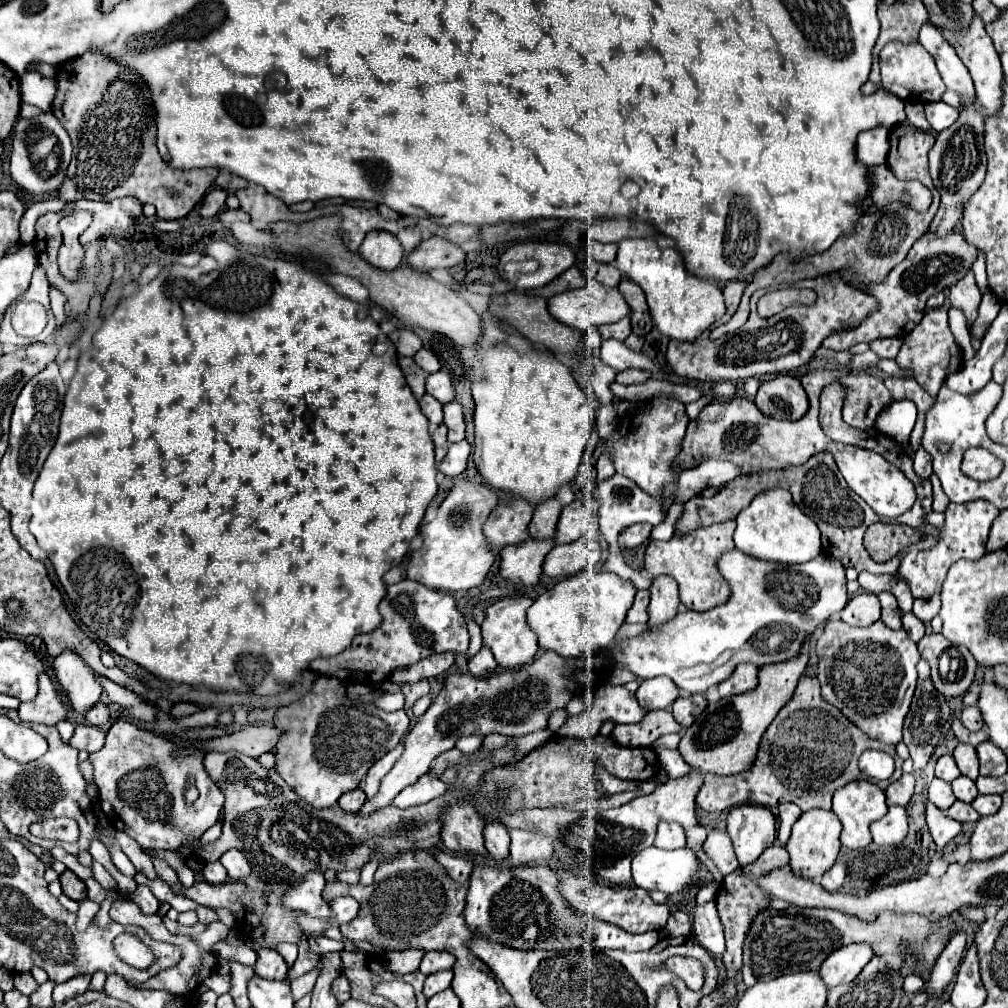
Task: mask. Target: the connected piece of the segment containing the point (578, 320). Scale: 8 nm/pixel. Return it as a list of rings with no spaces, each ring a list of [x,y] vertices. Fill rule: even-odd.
[[[590,280],[584,288],[578,290],[566,290],[562,294],[556,294],[548,300],[548,312],[558,320],[564,322],[566,326],[586,332],[592,326],[602,326],[602,324],[612,324],[618,322],[620,318],[626,316],[626,302],[622,298],[622,294],[618,292],[618,288],[610,290],[608,286],[602,286],[600,282]],[[574,316],[574,318],[572,318]]]

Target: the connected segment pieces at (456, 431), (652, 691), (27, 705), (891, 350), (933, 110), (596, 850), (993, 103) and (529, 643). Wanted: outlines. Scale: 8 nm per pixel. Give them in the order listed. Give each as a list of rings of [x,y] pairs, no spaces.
[[[458,402],[444,404],[444,424],[448,426],[450,444],[464,440],[464,414],[462,414],[462,406]]]
[[[658,676],[658,678],[650,678],[646,682],[640,684],[636,698],[640,702],[640,706],[650,712],[650,710],[666,710],[672,706],[672,702],[678,698],[680,690],[678,686],[674,686],[674,682],[670,682],[670,678],[666,676]]]
[[[40,674],[38,676],[38,696],[30,702],[20,702],[18,712],[20,712],[20,718],[26,722],[56,724],[68,716],[70,708],[62,704],[62,698],[54,682],[46,674]]]
[[[882,338],[870,342],[870,350],[874,350],[880,358],[896,358],[900,346],[902,346],[900,338]]]
[[[928,102],[924,108],[926,108],[926,118],[932,124],[932,130],[936,132],[946,130],[958,120],[958,110],[948,106],[946,102]]]
[[[692,770],[686,778],[678,780],[668,780],[666,784],[658,786],[652,794],[638,796],[618,808],[608,808],[608,810],[566,810],[562,806],[558,808],[532,808],[532,810],[518,810],[518,812],[502,812],[500,820],[508,828],[520,828],[520,830],[534,830],[540,834],[546,834],[554,840],[554,854],[556,862],[564,872],[572,872],[580,876],[580,856],[582,856],[582,868],[588,868],[604,880],[612,888],[624,888],[630,886],[632,874],[630,874],[630,862],[632,858],[652,846],[652,840],[656,836],[656,826],[658,822],[678,822],[686,828],[688,834],[688,846],[694,854],[709,869],[713,875],[714,881],[722,885],[723,877],[721,876],[716,865],[706,856],[702,849],[702,844],[706,840],[706,828],[696,822],[696,804],[694,798],[698,794],[698,786],[702,784],[700,772]]]
[[[974,14],[970,26],[962,32],[954,32],[954,30],[948,30],[948,28],[940,28],[944,40],[956,50],[956,54],[960,56],[960,60],[964,62],[964,66],[970,70],[970,76],[974,80],[974,86],[976,86],[976,98],[978,102],[986,108],[986,114],[996,114],[998,112],[998,106],[1002,104],[1002,88],[1000,88],[1000,82],[1004,78],[1002,74],[1002,66],[1000,66],[1000,56],[998,52],[994,50],[992,46],[992,40],[990,36],[986,34],[984,30],[984,22],[980,20],[980,16]]]
[[[510,596],[510,598],[502,598],[502,600],[494,602],[486,610],[486,620],[480,626],[482,628],[482,644],[492,650],[500,668],[510,670],[510,668],[528,664],[534,660],[534,656],[538,652],[536,634],[526,624],[526,610],[530,604],[532,604],[532,600],[526,596]]]

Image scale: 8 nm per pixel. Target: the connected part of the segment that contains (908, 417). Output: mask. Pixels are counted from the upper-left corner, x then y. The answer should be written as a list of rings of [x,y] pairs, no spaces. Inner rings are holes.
[[[894,400],[882,410],[882,414],[878,414],[874,426],[880,434],[886,434],[906,448],[916,419],[917,409],[912,400]]]

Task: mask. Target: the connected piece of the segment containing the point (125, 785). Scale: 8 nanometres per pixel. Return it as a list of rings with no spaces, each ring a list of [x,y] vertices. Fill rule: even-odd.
[[[116,720],[106,734],[104,748],[88,756],[94,764],[94,782],[100,790],[104,814],[112,820],[112,824],[116,824],[118,816],[124,822],[124,832],[146,850],[180,850],[188,842],[198,840],[216,824],[224,804],[224,794],[204,770],[204,754],[170,758],[170,750],[174,750],[170,740],[154,732],[140,730],[126,720]],[[160,776],[172,800],[160,800]],[[188,784],[194,784],[200,792],[198,800],[192,804],[184,802]]]

